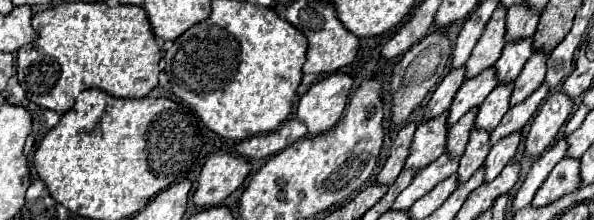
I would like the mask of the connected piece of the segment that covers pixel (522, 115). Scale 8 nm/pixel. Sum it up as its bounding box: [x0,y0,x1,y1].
[490,84,548,146]

